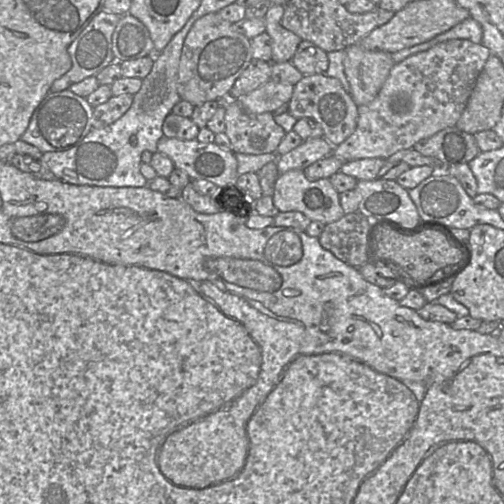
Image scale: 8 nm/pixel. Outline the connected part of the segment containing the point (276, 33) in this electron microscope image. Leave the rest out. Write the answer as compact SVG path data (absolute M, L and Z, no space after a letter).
M271 4L264 17L266 32L272 40L272 62L291 62L302 39L282 24L284 8Z

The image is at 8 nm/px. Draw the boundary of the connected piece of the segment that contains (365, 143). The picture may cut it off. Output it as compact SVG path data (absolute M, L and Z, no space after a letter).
M451 39L395 63L375 99L366 105L358 106L355 131L334 147L333 155L342 162L364 158L388 159L392 154L411 149L417 142L445 128L455 127L490 55L491 51L482 44L467 39Z

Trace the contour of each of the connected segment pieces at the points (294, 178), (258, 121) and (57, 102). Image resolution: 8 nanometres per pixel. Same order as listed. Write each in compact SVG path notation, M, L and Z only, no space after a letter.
M292 169L281 173L276 179L272 195L273 204L280 212L298 211L311 221L328 224L340 219L345 213L339 202L339 193L329 179L309 180L303 170Z
M229 96L228 99L218 100L222 102L224 120L226 124L225 134L232 145L232 151L236 153L260 155L275 153L286 131L276 123L273 113L252 113L245 110L236 100Z
M70 89L49 92L37 106L21 139L42 153L67 150L80 142L94 128L94 108L87 99Z

